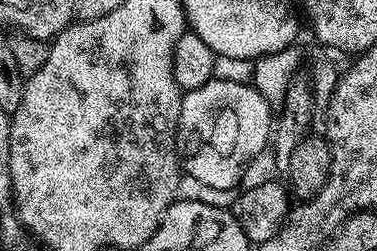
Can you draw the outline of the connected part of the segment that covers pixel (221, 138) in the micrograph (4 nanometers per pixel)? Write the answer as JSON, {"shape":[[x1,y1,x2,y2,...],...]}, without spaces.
{"shape":[[212,78,200,89,185,92,180,105,178,118,178,161,185,174,196,177,196,181,204,181,204,185,212,185,215,189,234,191,241,181,246,166,261,153,267,150,272,139,272,106,268,100,249,83,236,81,220,81]]}

